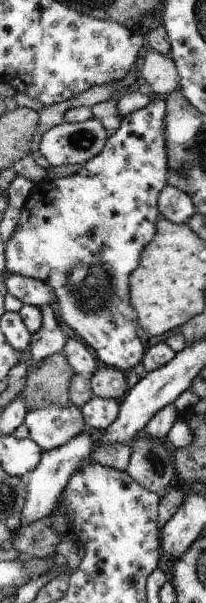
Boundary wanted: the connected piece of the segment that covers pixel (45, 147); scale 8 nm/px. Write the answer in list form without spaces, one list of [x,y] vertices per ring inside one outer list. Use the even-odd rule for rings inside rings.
[[[90,117],[80,123],[62,122],[42,135],[39,150],[49,164],[83,164],[94,159],[107,146],[106,126]]]

